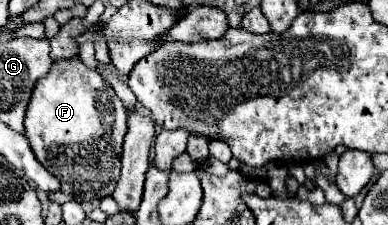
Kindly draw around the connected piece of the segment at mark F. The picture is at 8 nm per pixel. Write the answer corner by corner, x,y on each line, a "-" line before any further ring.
80,57
58,59
52,63
52,71
44,75
36,87
24,115
24,135
34,151
36,159
62,183
62,191
74,195
80,203
96,203
106,195
112,195
120,177
122,141
126,135
126,109
116,97
114,89
102,79
102,75
86,67

